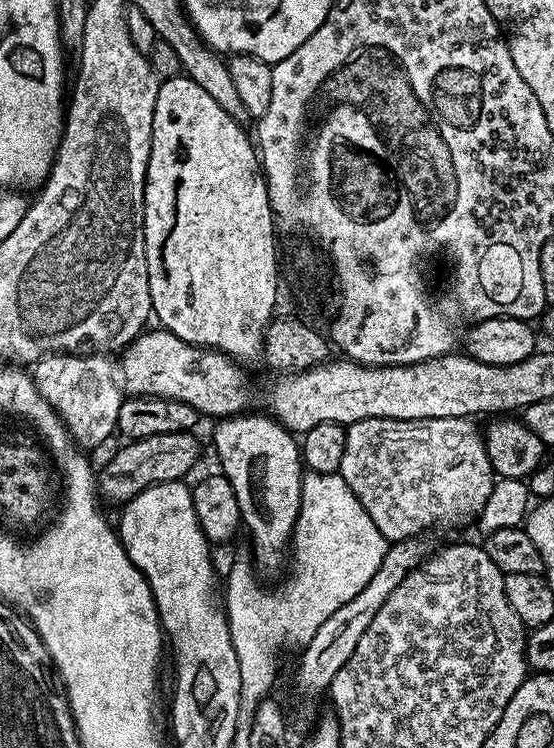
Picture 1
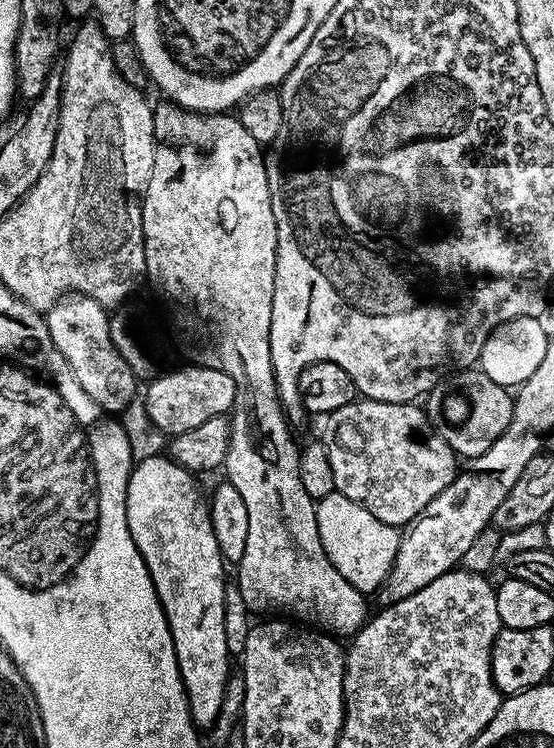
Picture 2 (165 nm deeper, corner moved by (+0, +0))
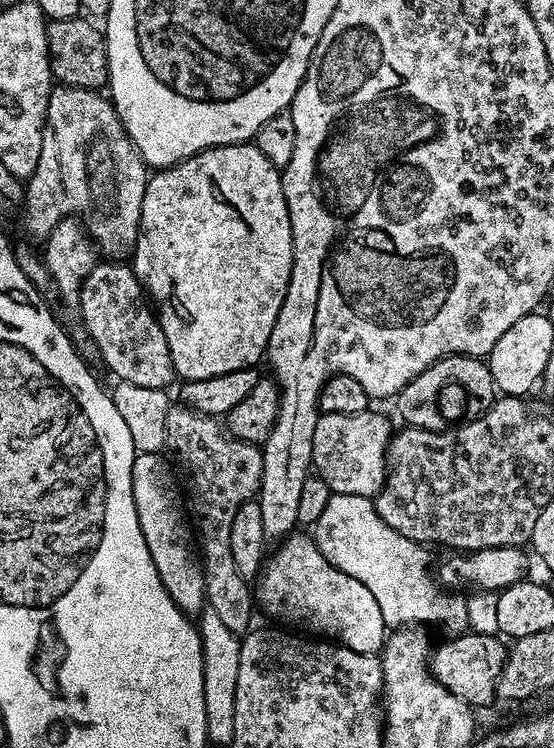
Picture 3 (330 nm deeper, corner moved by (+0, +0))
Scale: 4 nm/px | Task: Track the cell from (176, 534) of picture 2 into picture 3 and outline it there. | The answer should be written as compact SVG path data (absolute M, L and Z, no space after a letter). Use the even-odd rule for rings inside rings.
M159 452L139 453L132 467L132 493L138 514L138 526L146 538L146 550L154 558L158 578L166 586L166 594L183 612L199 614L206 605L206 578L204 561L200 559L198 541L186 511L186 500L178 483L173 465Z

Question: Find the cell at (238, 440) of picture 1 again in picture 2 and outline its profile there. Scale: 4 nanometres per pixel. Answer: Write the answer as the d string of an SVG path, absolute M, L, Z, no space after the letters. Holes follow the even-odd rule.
M163 102L156 104L152 117L154 118L154 134L156 135L156 153L154 154L154 170L148 179L148 188L142 197L142 230L144 231L144 266L147 279L153 280L162 291L168 295L170 303L176 307L176 324L180 327L180 336L188 343L192 351L191 359L197 364L205 364L214 370L222 370L222 374L230 374L234 378L236 400L232 404L230 413L230 442L226 450L226 458L222 465L227 483L238 490L242 503L246 506L246 515L249 518L248 532L246 533L246 550L242 553L240 563L235 565L234 582L242 590L242 602L246 602L249 612L253 614L267 614L272 618L291 618L304 626L311 626L333 638L351 638L364 627L369 619L368 604L365 593L360 592L330 562L326 550L322 546L322 538L318 534L318 518L316 517L317 501L306 494L302 486L302 474L298 474L300 448L292 437L293 429L284 415L284 408L280 405L276 375L270 358L270 314L272 313L272 295L274 294L274 270L276 269L276 247L278 246L278 230L274 226L274 210L270 198L270 186L266 174L266 156L262 145L250 138L246 126L242 126L239 118L232 114L219 112L190 112L179 104Z

